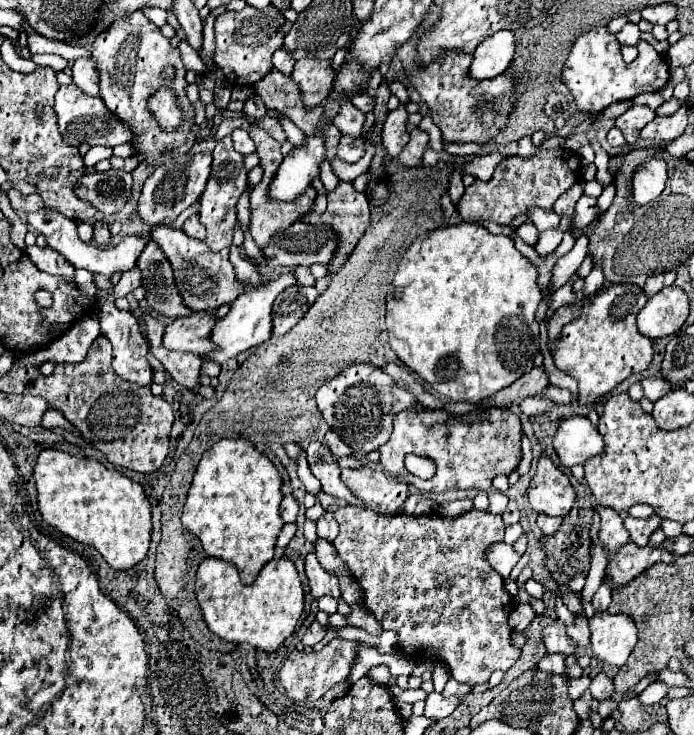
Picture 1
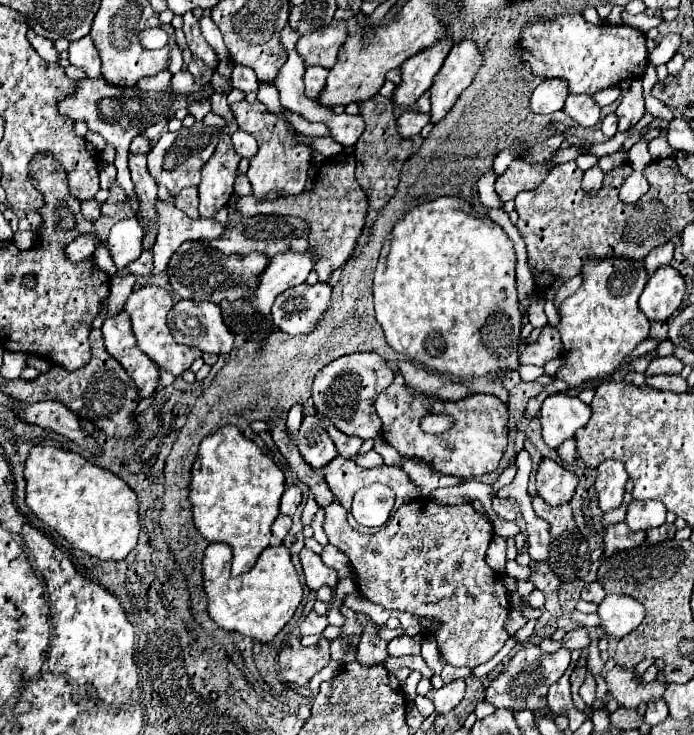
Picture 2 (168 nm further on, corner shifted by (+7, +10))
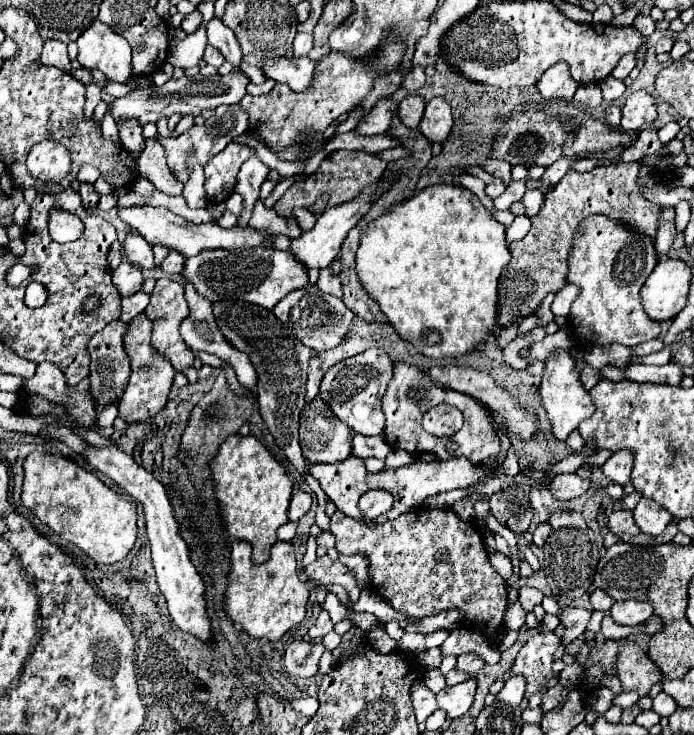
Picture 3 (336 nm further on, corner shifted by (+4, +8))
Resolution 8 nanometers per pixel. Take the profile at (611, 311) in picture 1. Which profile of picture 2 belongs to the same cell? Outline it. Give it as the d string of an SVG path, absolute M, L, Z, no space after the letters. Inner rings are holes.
M626 258L588 260L582 268L582 278L584 284L578 292L558 306L558 330L564 342L564 364L556 372L556 380L566 382L570 388L580 386L584 380L612 374L624 358L648 338L650 330L648 318L638 310L638 296L648 280L642 262Z

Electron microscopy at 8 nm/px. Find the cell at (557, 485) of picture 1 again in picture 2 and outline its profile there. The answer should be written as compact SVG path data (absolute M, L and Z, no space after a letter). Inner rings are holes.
M544 458L540 462L536 472L536 492L546 504L560 506L570 502L576 484L578 476L568 468L556 464L550 458Z

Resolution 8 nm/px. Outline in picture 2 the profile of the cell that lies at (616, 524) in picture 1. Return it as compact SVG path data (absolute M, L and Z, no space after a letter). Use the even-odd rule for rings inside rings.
M606 460L598 466L596 476L596 494L602 512L616 510L624 498L624 486L628 480L628 472L624 464L618 460Z

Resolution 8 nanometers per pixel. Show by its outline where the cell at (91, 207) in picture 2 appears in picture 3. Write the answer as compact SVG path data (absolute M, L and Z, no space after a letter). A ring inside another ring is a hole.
M81 184L79 194L81 194L81 200L83 200L83 206L85 206L85 208L95 208L95 206L97 206L99 194L95 192L93 184Z

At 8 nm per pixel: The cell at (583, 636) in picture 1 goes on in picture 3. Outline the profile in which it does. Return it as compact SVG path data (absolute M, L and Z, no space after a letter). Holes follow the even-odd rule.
M615 510L607 522L607 528L613 532L613 534L623 534L623 532L629 532L629 534L637 534L639 528L635 526L635 520L633 520L633 512L631 510Z

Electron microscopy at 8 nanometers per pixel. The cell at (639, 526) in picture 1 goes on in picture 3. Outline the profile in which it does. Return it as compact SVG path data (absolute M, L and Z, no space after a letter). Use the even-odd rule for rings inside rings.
M641 498L637 508L633 510L633 516L635 516L635 522L641 528L641 532L651 534L651 536L661 534L665 530L665 526L673 520L673 516L651 498Z

